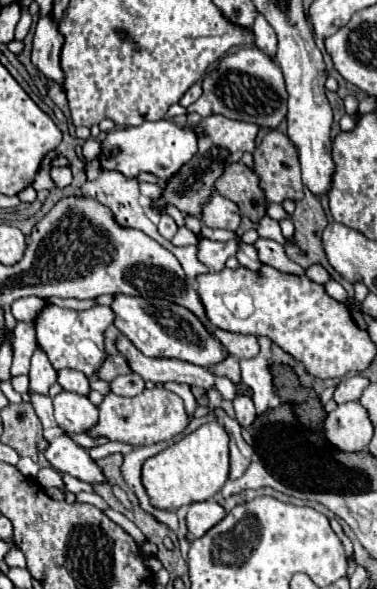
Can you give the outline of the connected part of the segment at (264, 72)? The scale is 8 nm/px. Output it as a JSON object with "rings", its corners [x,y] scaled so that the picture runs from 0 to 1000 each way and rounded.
{"rings":[[[647,80],[626,90],[610,90],[578,104],[578,110],[536,138],[536,165],[499,185],[520,188],[536,199],[594,195],[605,202],[637,202],[679,209],[690,216],[732,219],[759,199],[759,144],[743,114],[711,93],[679,80]]]}

